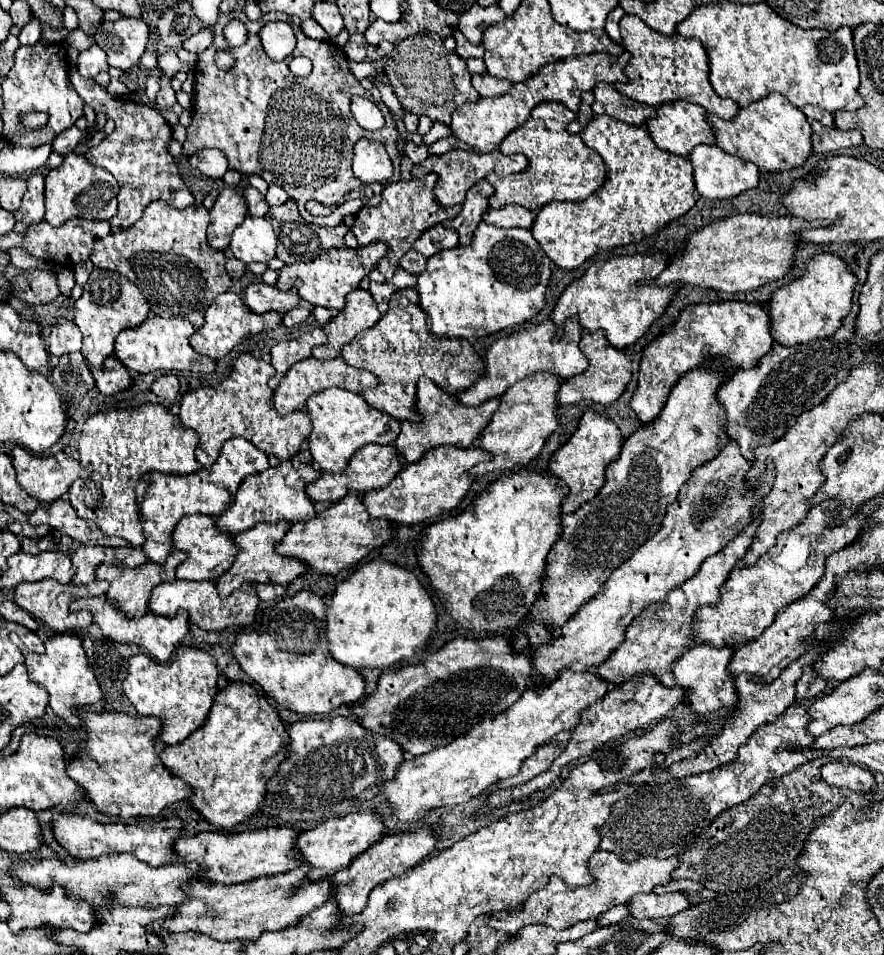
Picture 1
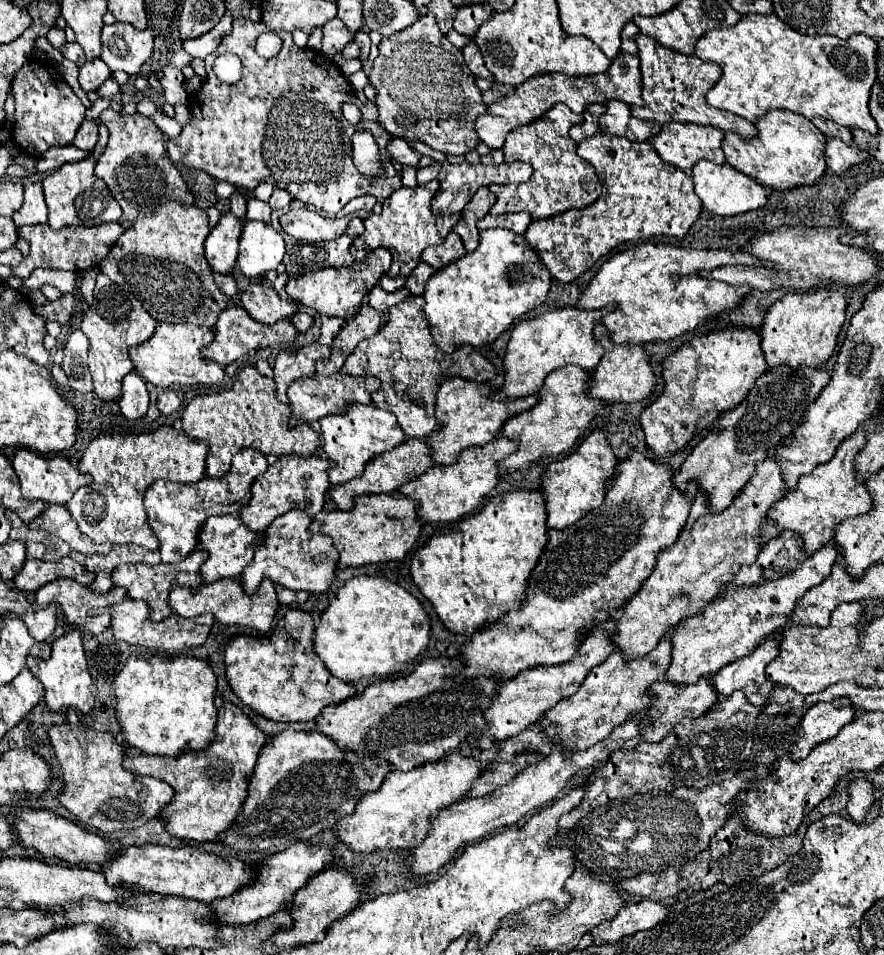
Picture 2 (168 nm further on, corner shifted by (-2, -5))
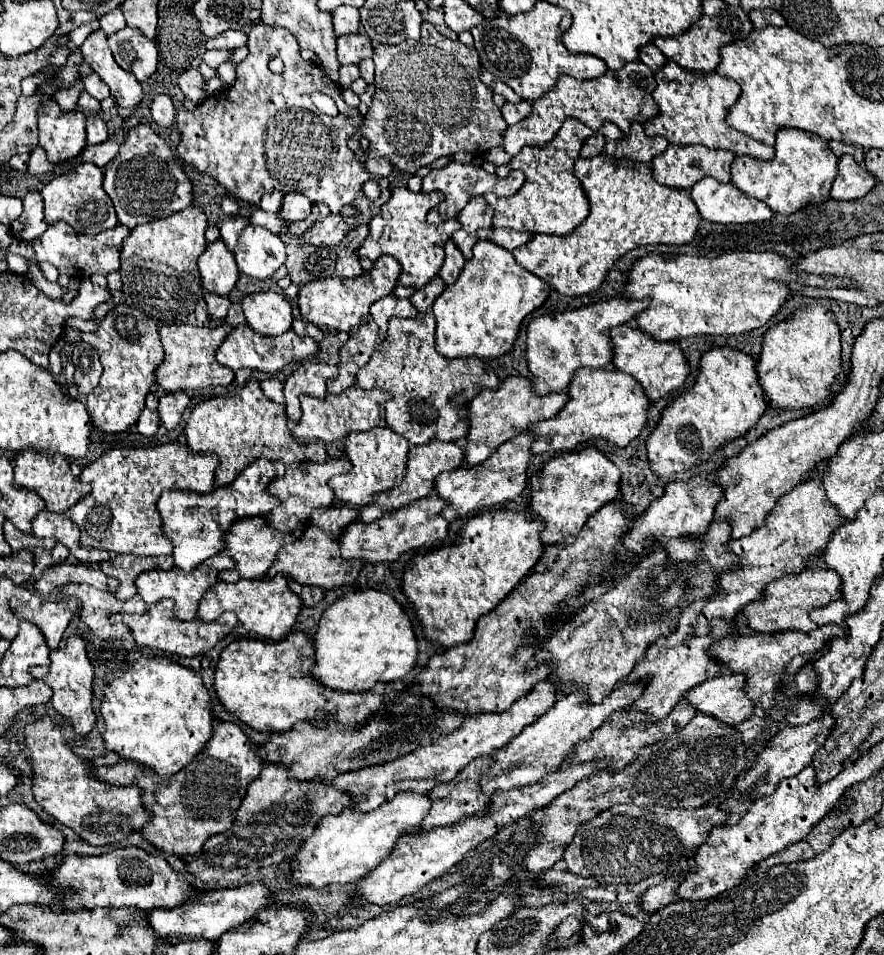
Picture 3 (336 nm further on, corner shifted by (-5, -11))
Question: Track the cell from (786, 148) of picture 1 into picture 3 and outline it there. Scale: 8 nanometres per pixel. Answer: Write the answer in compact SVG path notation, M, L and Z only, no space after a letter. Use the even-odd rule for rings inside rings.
M779 129L775 141L775 157L761 161L749 155L737 155L731 165L733 185L745 195L767 203L771 211L789 215L807 205L817 205L829 199L833 179L837 175L837 157L831 153L827 141L815 133L801 129Z

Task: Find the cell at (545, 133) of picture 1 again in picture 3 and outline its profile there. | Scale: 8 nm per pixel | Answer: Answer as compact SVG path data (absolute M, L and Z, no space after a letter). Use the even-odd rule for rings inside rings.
M567 117L553 141L549 141L543 147L523 147L509 163L499 165L497 167L497 175L499 177L507 177L511 171L521 169L527 179L525 179L525 185L519 189L519 193L511 195L511 197L487 195L489 205L495 209L493 225L495 227L511 227L511 229L517 229L517 231L531 231L531 233L551 233L551 235L565 235L565 233L573 231L573 227L579 225L589 215L589 199L587 199L587 193L585 193L581 181L573 173L573 163L579 157L579 149L583 145L583 141L589 135L593 135L593 129L589 129L579 119Z

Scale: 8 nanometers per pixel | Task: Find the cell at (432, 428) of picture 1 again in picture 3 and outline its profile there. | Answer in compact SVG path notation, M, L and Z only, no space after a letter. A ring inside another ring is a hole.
M509 377L499 385L499 389L483 389L467 405L469 433L465 447L465 463L469 467L483 463L493 453L493 449L527 431L529 425L553 417L565 403L567 393L553 393L545 397L533 395L529 389L529 379L525 377Z

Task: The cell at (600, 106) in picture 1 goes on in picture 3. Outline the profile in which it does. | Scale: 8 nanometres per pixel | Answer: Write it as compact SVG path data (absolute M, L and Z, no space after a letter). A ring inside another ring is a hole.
M633 123L631 131L623 139L605 143L605 153L607 155L625 155L633 161L651 163L651 159L655 155L663 153L667 145L669 143L665 141L665 137L647 137L643 133L643 127L639 123Z

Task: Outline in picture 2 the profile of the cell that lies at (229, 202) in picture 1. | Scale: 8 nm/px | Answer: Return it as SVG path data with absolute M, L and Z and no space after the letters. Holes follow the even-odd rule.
M230 211L224 213L216 227L212 227L206 239L206 261L214 273L230 273L238 257L238 239L242 233L242 221Z

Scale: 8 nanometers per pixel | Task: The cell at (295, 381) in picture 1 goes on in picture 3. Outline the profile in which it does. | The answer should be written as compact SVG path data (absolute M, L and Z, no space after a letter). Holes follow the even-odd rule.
M347 387L339 395L327 393L323 399L317 399L311 395L301 395L299 401L301 401L303 417L297 421L293 435L299 441L321 439L325 443L333 443L337 439L343 439L351 431L369 431L371 427L385 425L383 403L387 397L389 395L385 391L365 391L361 387Z

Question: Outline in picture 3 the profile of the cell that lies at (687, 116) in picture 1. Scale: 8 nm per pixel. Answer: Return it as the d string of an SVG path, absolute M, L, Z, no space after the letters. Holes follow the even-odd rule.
M669 143L669 147L651 161L651 169L653 169L653 177L657 177L657 181L661 181L663 185L677 187L677 189L691 189L693 183L697 183L699 179L703 179L707 175L715 177L721 183L729 183L731 181L729 165L733 159L735 159L735 155L725 149L709 149L705 145L673 145L673 143Z

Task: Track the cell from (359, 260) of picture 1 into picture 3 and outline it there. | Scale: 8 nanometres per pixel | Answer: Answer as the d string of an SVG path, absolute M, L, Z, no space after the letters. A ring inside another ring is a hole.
M389 255L379 257L373 267L365 273L361 273L355 279L319 279L309 285L303 285L297 295L297 305L305 321L317 325L317 327L327 327L335 331L351 331L359 327L367 317L369 317L369 307L373 301L389 295L393 287L397 285L397 277L401 273L401 265Z

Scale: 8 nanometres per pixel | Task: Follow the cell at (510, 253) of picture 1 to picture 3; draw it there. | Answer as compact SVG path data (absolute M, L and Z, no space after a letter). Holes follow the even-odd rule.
M477 241L473 259L465 263L459 279L433 303L437 319L437 351L449 359L493 359L507 353L519 333L521 321L539 309L549 297L549 285L525 267L517 265L511 251L493 241Z

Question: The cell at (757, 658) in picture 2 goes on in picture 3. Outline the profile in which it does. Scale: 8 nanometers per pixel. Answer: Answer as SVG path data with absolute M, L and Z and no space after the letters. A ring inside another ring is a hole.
M723 673L693 687L685 699L701 713L709 713L727 725L739 725L755 711L755 703L745 693L745 683L741 673Z

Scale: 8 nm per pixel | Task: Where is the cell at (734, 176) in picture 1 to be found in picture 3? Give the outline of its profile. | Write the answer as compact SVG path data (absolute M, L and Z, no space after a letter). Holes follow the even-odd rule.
M713 177L697 181L691 197L701 217L713 223L757 223L773 215L765 203L741 193L733 183L719 183Z

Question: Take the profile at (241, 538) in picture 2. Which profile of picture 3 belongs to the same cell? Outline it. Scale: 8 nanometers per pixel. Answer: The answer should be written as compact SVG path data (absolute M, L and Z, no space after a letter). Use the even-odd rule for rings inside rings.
M245 517L239 519L231 525L231 529L223 535L225 541L225 553L235 561L235 569L227 569L219 573L219 581L225 583L235 583L239 579L261 579L265 577L265 573L273 567L277 553L283 545L291 543L295 537L291 533L277 533L275 529L269 529L269 525L265 523L265 517Z

